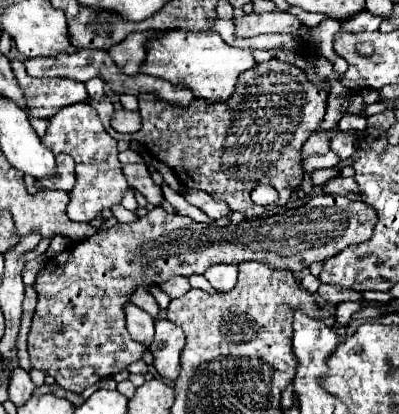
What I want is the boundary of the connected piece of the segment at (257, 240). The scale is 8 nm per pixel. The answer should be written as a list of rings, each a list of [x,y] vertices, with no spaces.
[[[313,196],[307,204],[295,210],[287,210],[269,218],[245,220],[239,226],[229,224],[227,228],[197,224],[187,216],[169,214],[163,208],[153,208],[143,218],[137,218],[129,224],[117,224],[111,232],[99,230],[95,236],[75,242],[65,252],[49,258],[43,270],[37,274],[33,288],[39,294],[37,310],[33,314],[27,350],[31,356],[31,366],[45,374],[51,374],[57,384],[65,390],[81,394],[87,386],[93,386],[101,378],[113,376],[125,370],[131,362],[139,360],[145,352],[145,346],[129,338],[125,328],[125,304],[131,302],[131,296],[139,286],[159,286],[171,276],[193,276],[203,274],[213,264],[241,264],[247,260],[257,260],[277,270],[301,272],[313,262],[325,262],[347,246],[361,244],[369,240],[377,224],[375,208],[369,208],[365,202],[353,202],[345,196]]]

